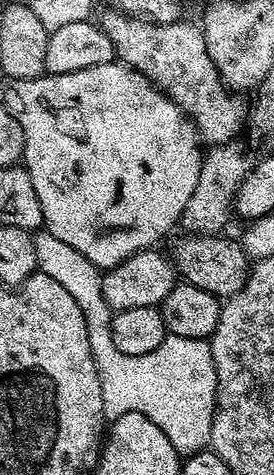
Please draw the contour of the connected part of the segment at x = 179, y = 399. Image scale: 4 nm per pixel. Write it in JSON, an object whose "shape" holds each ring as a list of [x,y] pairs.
{"shape":[[[46,230],[37,231],[34,235],[34,254],[38,254],[37,269],[50,278],[54,278],[58,286],[66,286],[70,298],[78,302],[82,310],[82,318],[86,318],[86,338],[90,338],[90,354],[94,354],[94,366],[98,370],[98,378],[102,386],[102,410],[105,421],[113,422],[124,414],[137,412],[154,422],[180,454],[205,451],[212,438],[212,419],[216,413],[216,367],[212,357],[211,343],[208,340],[182,338],[168,334],[165,335],[162,346],[158,346],[158,350],[150,354],[131,356],[115,350],[104,352],[104,344],[106,348],[106,316],[104,320],[106,305],[100,289],[101,269],[95,268],[90,258],[78,254],[74,246],[61,242],[60,239],[54,238],[54,234]]]}

